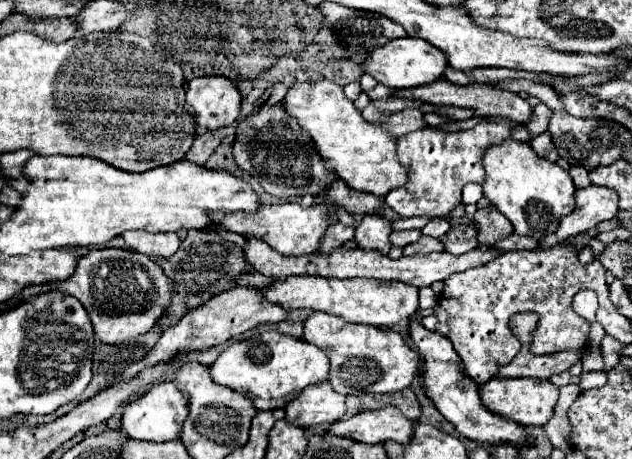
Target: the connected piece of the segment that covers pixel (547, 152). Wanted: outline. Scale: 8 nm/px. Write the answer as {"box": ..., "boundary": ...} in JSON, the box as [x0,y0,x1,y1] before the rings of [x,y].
{"box":[531,133,559,163],"boundary":[[[549,133],[537,135],[537,137],[531,141],[531,147],[537,151],[537,155],[539,155],[541,159],[547,159],[547,161],[553,161],[553,163],[559,159],[559,153],[557,153],[555,145],[551,143]]]}

